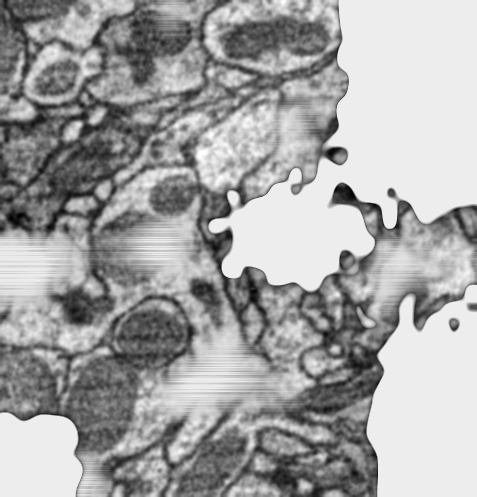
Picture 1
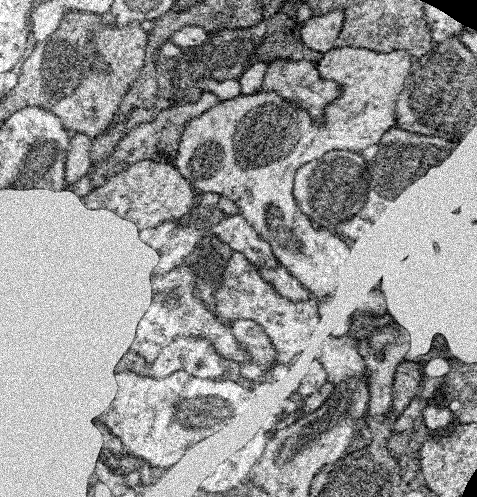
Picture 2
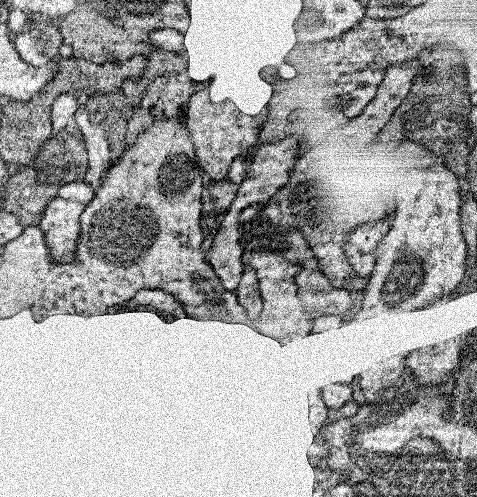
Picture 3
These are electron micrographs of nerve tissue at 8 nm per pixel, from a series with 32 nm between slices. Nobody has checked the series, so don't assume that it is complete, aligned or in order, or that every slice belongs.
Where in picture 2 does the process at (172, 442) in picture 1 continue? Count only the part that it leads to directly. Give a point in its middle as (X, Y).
(256, 148)

